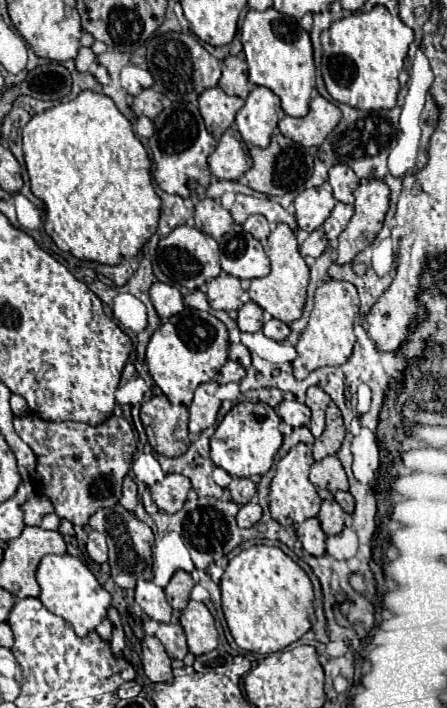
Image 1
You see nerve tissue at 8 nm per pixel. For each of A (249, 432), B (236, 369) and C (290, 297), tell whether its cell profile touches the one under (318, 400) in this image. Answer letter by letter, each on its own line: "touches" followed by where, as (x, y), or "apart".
A: apart
B: apart
C: apart

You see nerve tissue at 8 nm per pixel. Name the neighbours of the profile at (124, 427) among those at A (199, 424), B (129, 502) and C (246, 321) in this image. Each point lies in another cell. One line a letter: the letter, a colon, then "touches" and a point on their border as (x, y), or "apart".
A: apart
B: touches (121, 486)
C: apart

